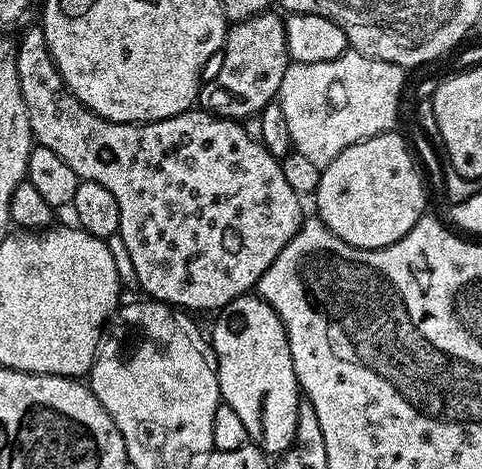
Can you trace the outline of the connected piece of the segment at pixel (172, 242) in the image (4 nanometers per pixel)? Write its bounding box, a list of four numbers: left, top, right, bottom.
[16,26,304,313]

